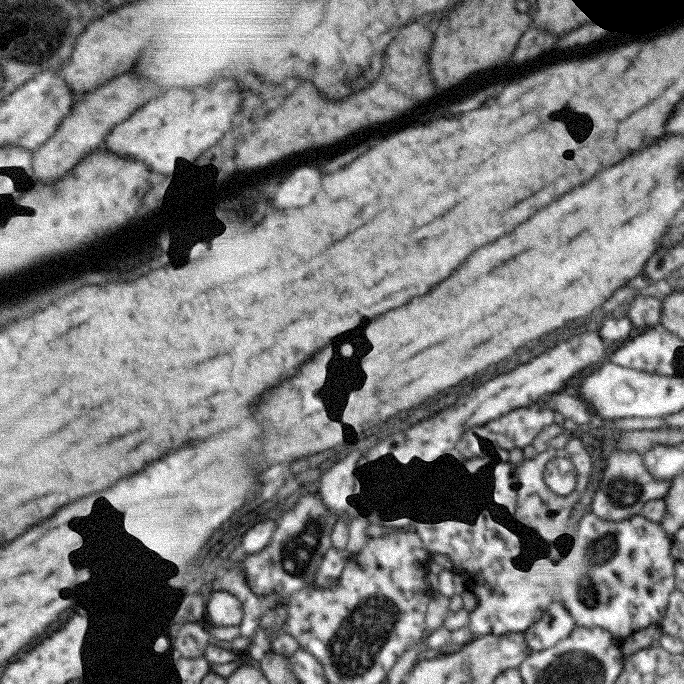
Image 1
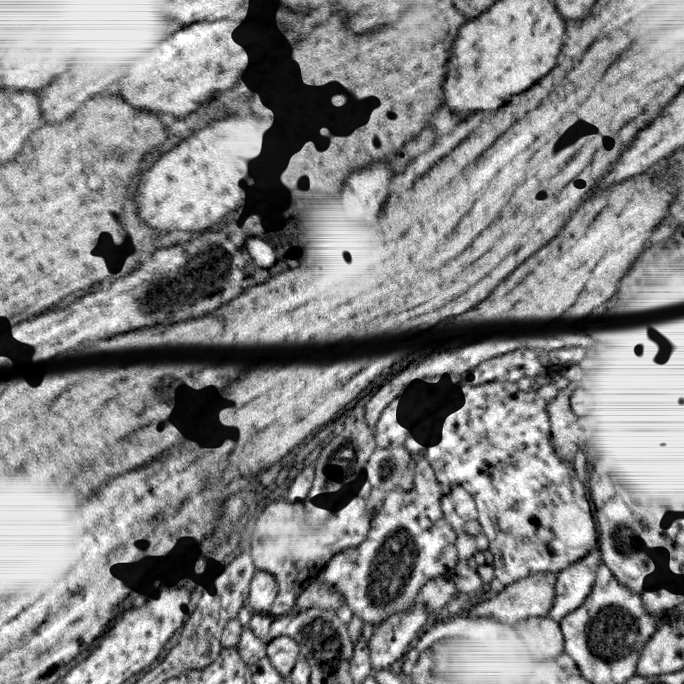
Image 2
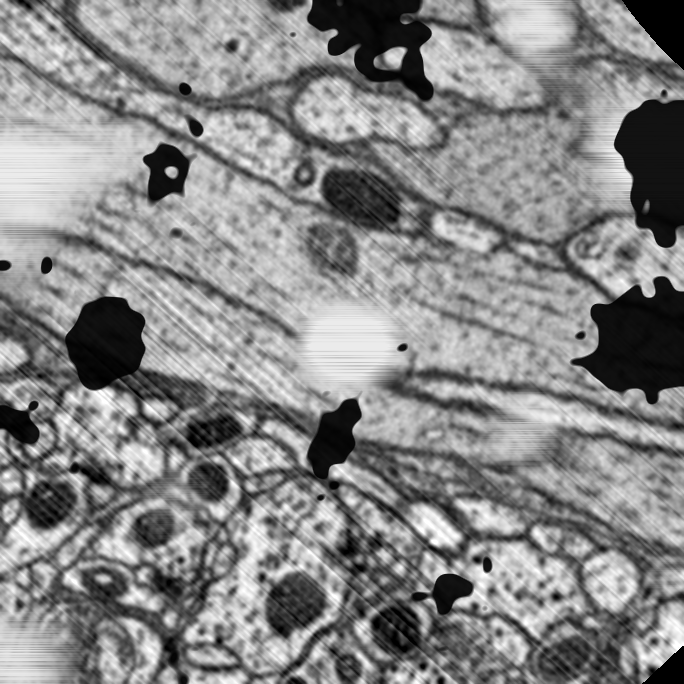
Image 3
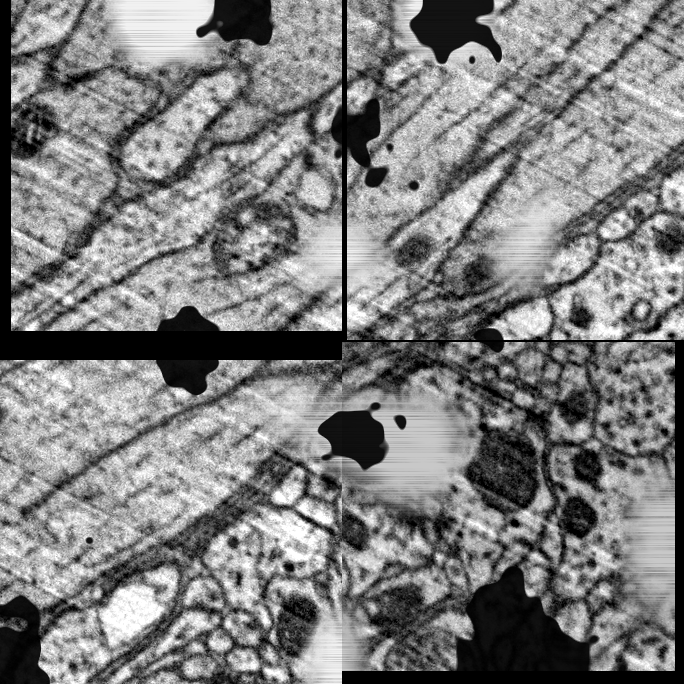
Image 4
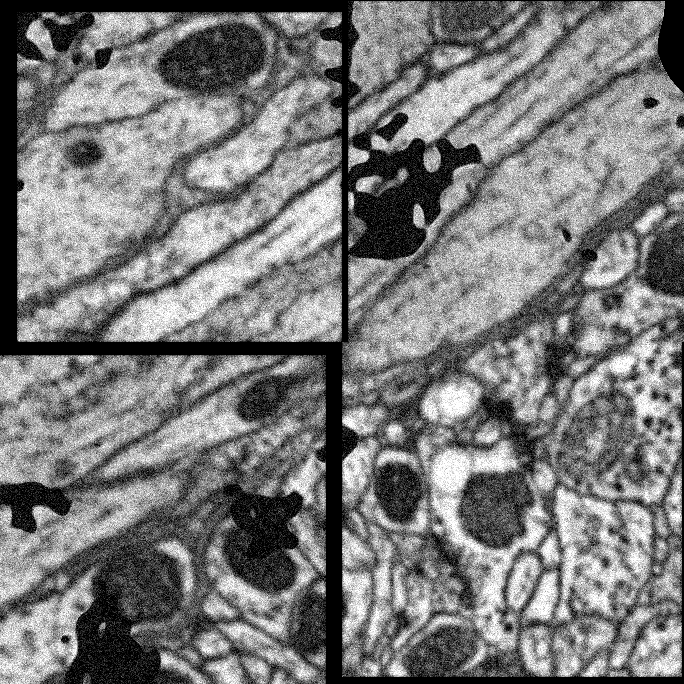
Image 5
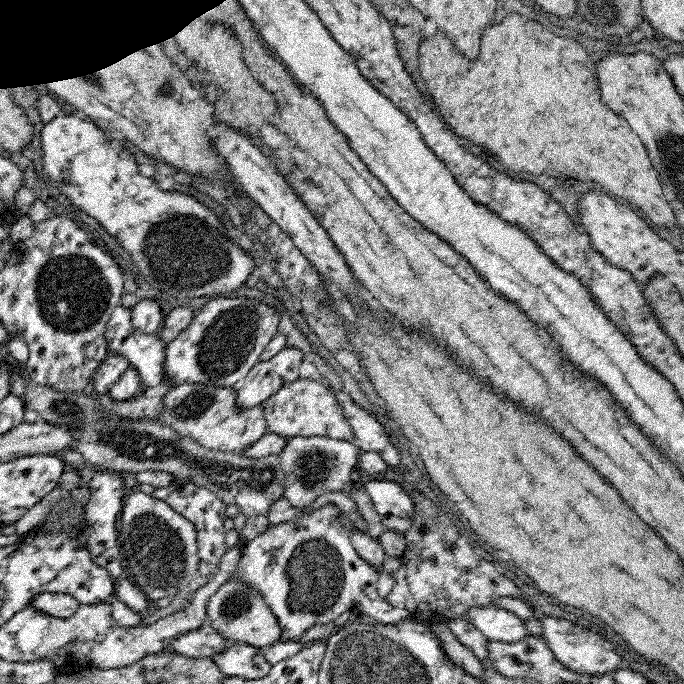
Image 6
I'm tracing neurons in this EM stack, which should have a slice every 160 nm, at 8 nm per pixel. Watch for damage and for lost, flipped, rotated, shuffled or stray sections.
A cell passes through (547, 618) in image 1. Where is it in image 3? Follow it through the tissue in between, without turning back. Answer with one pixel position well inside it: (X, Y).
(195, 682)

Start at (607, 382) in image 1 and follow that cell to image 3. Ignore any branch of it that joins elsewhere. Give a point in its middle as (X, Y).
(428, 520)

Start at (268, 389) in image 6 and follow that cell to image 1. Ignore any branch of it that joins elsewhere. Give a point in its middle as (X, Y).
(357, 629)

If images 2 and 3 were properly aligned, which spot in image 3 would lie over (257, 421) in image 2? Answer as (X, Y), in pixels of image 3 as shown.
(158, 330)

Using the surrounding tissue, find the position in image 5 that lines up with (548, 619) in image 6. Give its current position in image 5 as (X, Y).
(593, 270)

